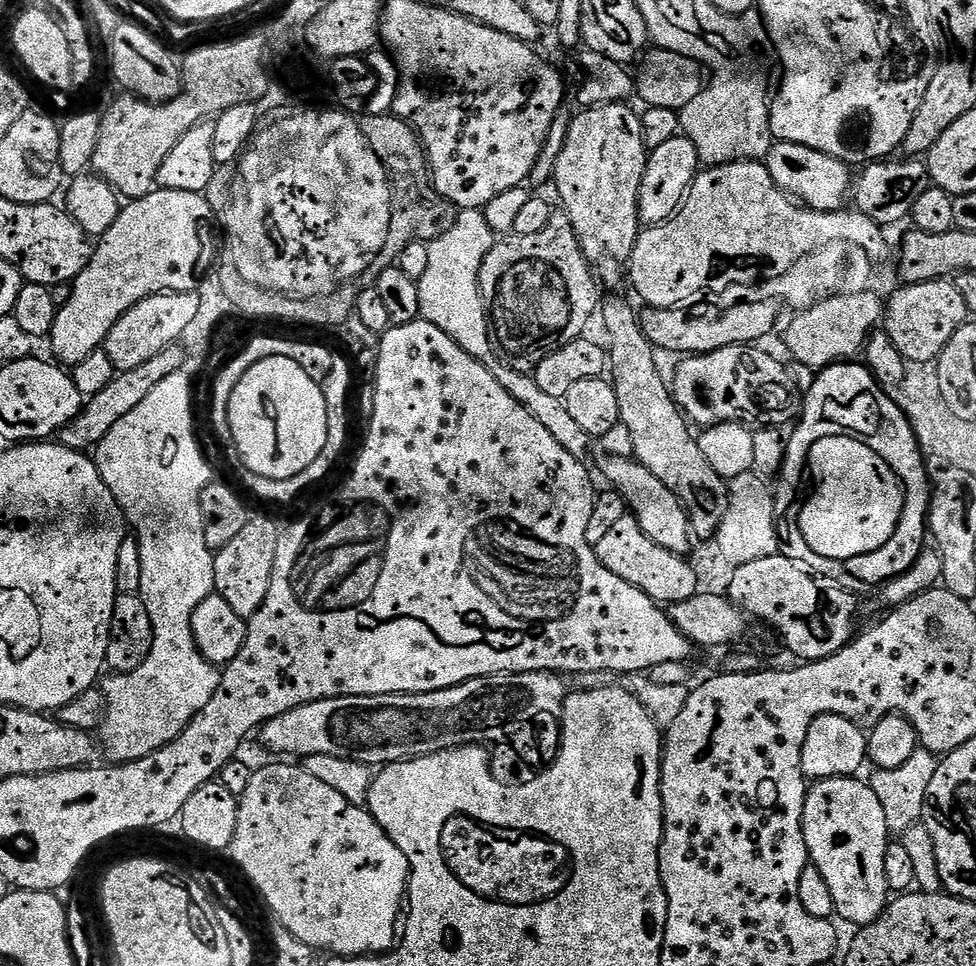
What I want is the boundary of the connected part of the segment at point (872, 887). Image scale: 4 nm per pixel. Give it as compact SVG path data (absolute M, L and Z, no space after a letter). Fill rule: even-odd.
M835 776L834 778L826 778L825 780L817 780L808 789L808 797L804 803L804 837L806 838L806 846L808 847L808 855L811 863L822 874L822 878L828 886L832 894L832 900L836 903L835 915L841 916L844 920L849 920L855 926L863 926L865 924L873 924L884 913L885 908L890 903L890 889L886 882L886 854L888 853L888 845L890 843L890 833L888 830L888 822L886 820L886 810L876 791L872 789L871 783L863 784L860 778L856 776Z

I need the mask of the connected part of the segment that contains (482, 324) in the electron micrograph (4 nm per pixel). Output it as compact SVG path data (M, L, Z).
M464 210L459 213L459 216L456 219L456 224L452 228L446 230L446 234L433 239L431 243L428 244L429 248L429 268L426 270L423 277L418 280L420 285L420 316L423 319L428 320L434 326L438 326L441 330L448 335L452 341L456 344L463 344L465 346L473 346L472 344L477 344L478 347L484 348L490 344L490 312L486 307L486 301L484 298L484 293L480 290L480 267L482 266L486 254L490 251L493 251L497 247L498 236L497 233L492 231L492 227L486 222L483 211L480 210Z

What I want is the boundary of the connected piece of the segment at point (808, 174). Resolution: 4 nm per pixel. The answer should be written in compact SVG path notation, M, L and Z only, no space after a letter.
M776 142L768 151L766 163L774 182L801 205L813 208L815 212L838 212L847 205L844 204L847 200L849 203L854 172L852 176L853 169L838 156L819 152L810 146Z

